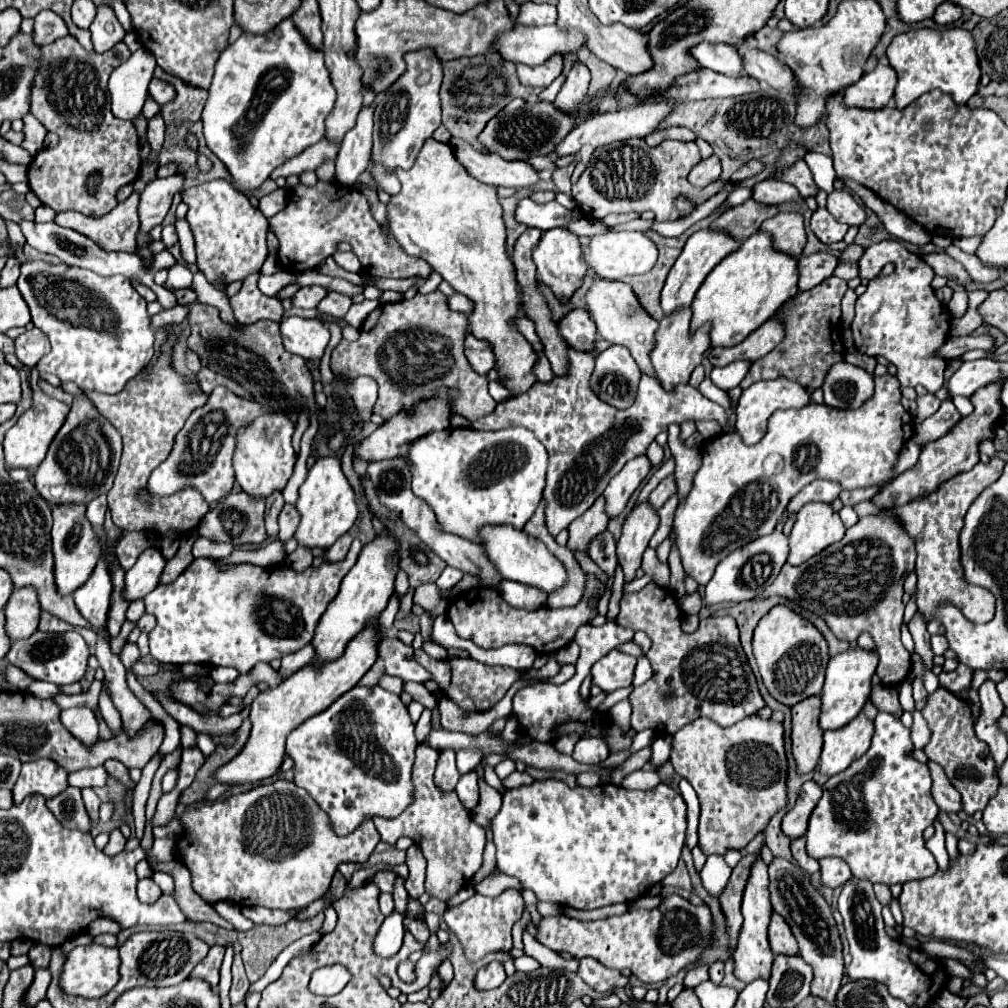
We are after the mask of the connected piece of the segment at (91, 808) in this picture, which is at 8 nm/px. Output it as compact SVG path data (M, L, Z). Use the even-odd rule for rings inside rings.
M84 788L82 790L82 800L86 804L86 810L88 810L88 816L92 822L98 820L98 806L100 806L100 798L96 796L96 792L92 788Z

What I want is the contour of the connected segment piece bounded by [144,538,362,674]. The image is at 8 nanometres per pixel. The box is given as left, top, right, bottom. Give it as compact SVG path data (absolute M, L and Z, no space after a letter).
M354 538L348 556L336 564L322 564L320 568L308 568L302 574L296 574L288 566L274 566L264 570L252 564L240 564L234 568L220 570L214 560L198 558L194 560L176 582L168 586L156 586L146 598L146 614L152 614L158 624L148 634L150 640L150 654L160 664L174 664L182 666L186 662L192 664L212 664L212 666L230 666L236 668L240 674L248 674L258 662L272 662L286 654L300 650L302 646L312 642L316 624L324 614L326 606L336 598L342 578L354 566L362 542Z

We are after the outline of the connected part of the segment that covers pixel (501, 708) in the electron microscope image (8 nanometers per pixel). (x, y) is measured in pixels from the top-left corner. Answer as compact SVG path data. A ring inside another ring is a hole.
M536 679L518 680L506 692L506 696L494 708L490 708L488 712L466 712L454 700L450 700L448 696L442 696L440 704L438 704L438 710L440 710L440 716L442 716L442 728L466 732L466 734L484 732L494 720L512 712L512 699L520 688L540 681Z

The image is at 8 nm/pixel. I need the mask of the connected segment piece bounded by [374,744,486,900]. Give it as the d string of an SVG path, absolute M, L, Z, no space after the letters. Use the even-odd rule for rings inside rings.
M420 744L416 748L416 762L412 770L414 796L416 796L414 802L394 820L374 818L374 826L380 834L380 840L386 844L396 844L400 836L412 838L428 862L426 892L440 900L448 900L460 888L464 888L466 882L470 882L472 876L480 870L486 832L472 822L470 814L464 810L456 792L442 792L440 788L436 788L434 784L436 762L438 762L438 750L430 748L428 744ZM452 850L454 850L454 860L452 860Z

